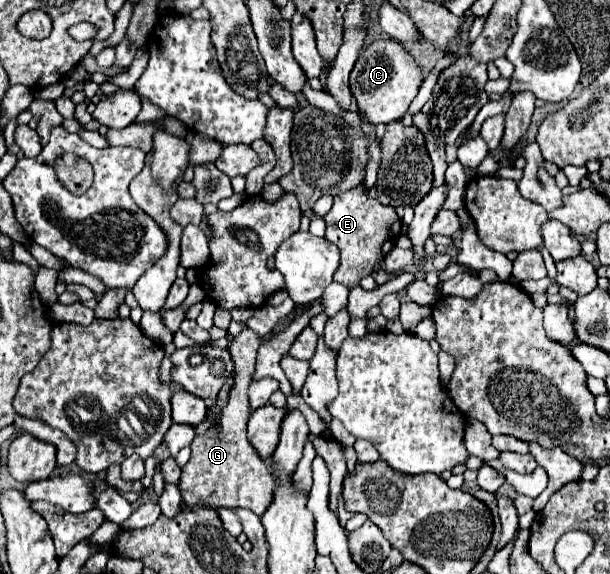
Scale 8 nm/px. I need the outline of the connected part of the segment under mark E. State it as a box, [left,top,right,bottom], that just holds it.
[323,182,403,290]

